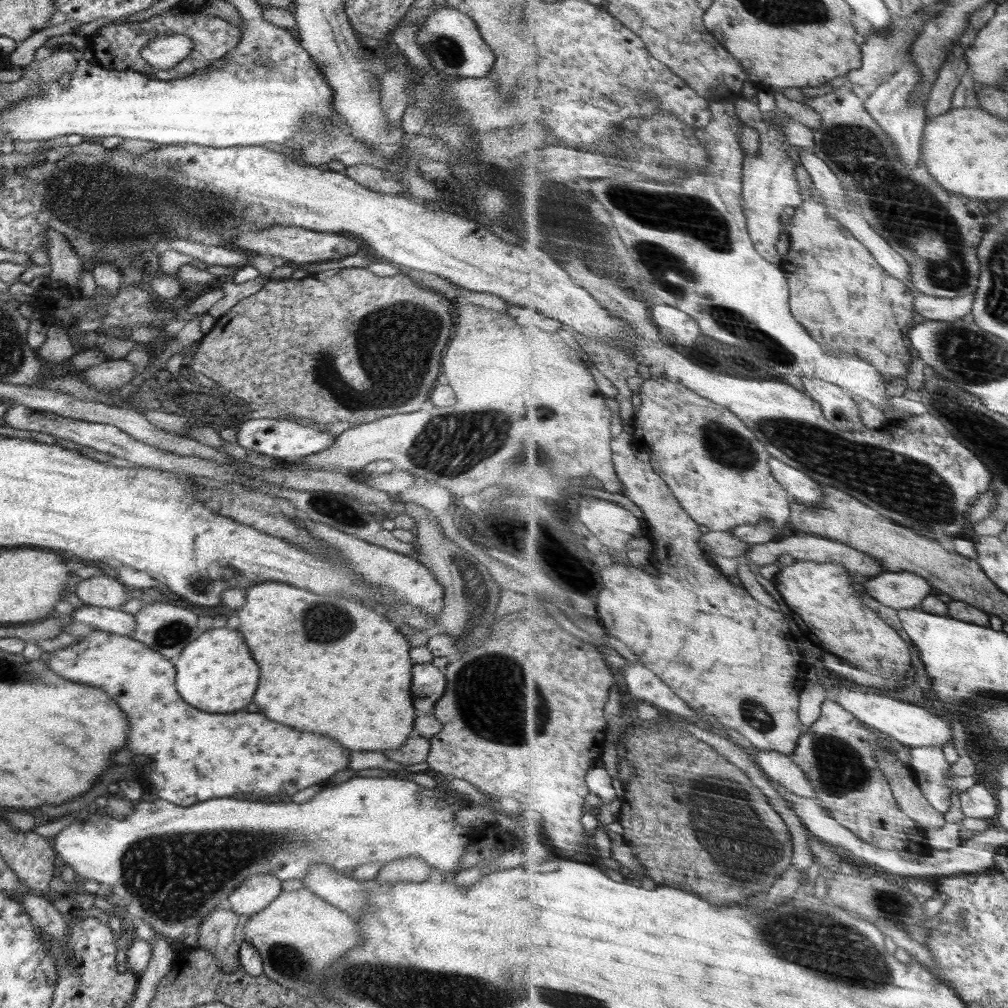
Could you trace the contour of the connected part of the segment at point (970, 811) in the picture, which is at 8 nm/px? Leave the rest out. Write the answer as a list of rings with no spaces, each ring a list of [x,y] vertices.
[[[978,783],[959,798],[961,809],[966,817],[987,819],[994,818],[1001,811],[999,799],[992,794],[986,784]]]

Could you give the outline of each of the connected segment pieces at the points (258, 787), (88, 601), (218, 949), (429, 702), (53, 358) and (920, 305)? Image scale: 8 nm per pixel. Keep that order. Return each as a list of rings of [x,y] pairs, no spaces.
[[[95,628],[91,634],[78,638],[70,646],[49,653],[48,666],[67,681],[79,682],[102,689],[116,701],[125,712],[129,724],[126,749],[134,755],[148,756],[152,770],[142,772],[146,780],[152,782],[152,790],[158,798],[164,798],[178,806],[192,806],[211,798],[236,796],[268,796],[286,794],[288,796],[332,777],[339,770],[346,769],[350,760],[350,750],[342,748],[326,736],[306,734],[292,730],[288,726],[276,724],[262,714],[236,712],[236,714],[208,714],[186,704],[175,685],[176,669],[174,660],[169,660],[152,650],[143,642],[129,636],[118,636]]]
[[[108,575],[92,576],[76,585],[76,596],[86,605],[120,609],[126,604],[130,590]]]
[[[218,906],[206,915],[200,926],[196,926],[198,946],[209,950],[217,958],[218,968],[228,974],[232,974],[240,966],[240,943],[234,938],[239,917],[231,909],[226,911]]]
[[[432,663],[416,664],[412,668],[412,698],[414,708],[433,714],[433,708],[446,688],[446,677],[443,670]]]
[[[59,324],[51,325],[47,332],[47,339],[40,346],[38,354],[42,360],[60,364],[70,361],[77,350],[70,340],[69,332]]]
[[[921,293],[916,299],[916,312],[919,313],[920,319],[958,320],[973,312],[975,295],[958,298],[938,298]]]

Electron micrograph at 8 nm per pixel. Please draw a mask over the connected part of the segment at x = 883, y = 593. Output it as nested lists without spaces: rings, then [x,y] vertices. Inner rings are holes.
[[[882,572],[866,583],[865,588],[870,596],[878,598],[884,605],[897,611],[916,609],[924,600],[936,592],[932,583],[913,572]]]

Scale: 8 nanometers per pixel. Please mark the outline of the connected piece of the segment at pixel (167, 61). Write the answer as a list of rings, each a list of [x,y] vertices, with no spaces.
[[[166,33],[149,42],[143,48],[141,57],[157,69],[168,70],[188,57],[194,48],[193,40],[185,34]]]

